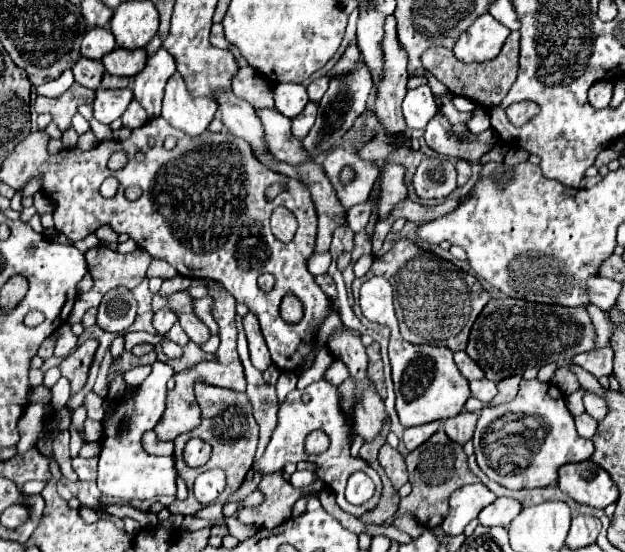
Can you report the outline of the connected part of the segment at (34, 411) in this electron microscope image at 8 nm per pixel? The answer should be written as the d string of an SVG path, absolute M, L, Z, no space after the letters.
M44 401L44 403L36 403L36 405L28 405L26 413L22 415L22 419L18 421L18 431L20 431L20 441L18 441L18 451L24 453L26 449L30 449L40 437L42 437L42 427L44 427L44 406L48 404L49 401Z

